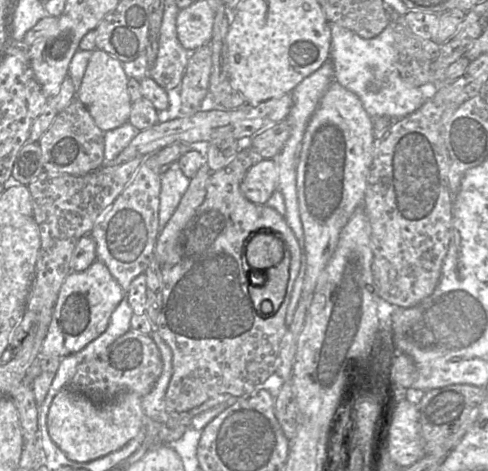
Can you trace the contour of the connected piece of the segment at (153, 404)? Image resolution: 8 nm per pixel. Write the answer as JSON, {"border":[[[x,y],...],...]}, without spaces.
{"border":[[[155,332],[149,334],[157,344],[163,362],[163,371],[152,390],[141,398],[143,412],[146,417],[165,424],[169,413],[165,406],[165,393],[172,375],[172,351]]]}

